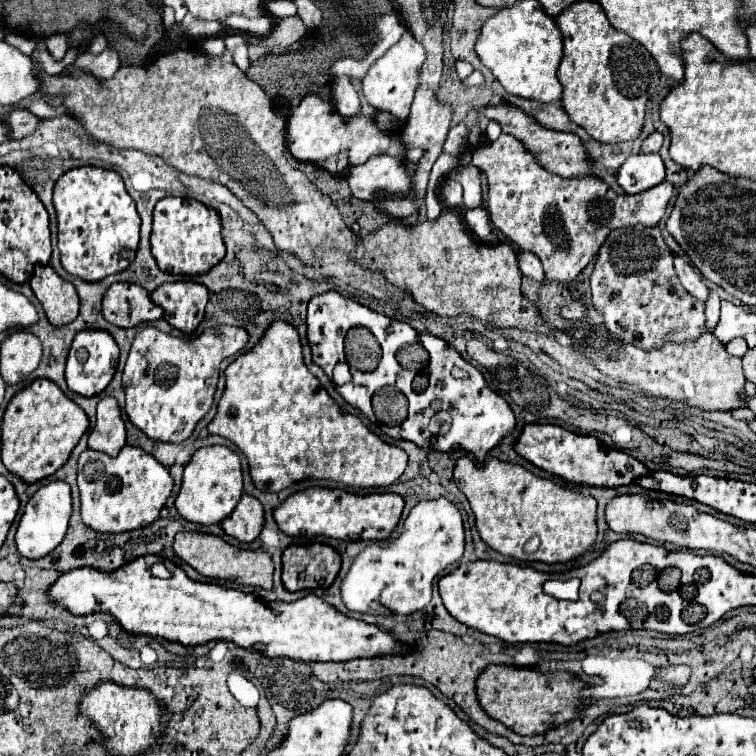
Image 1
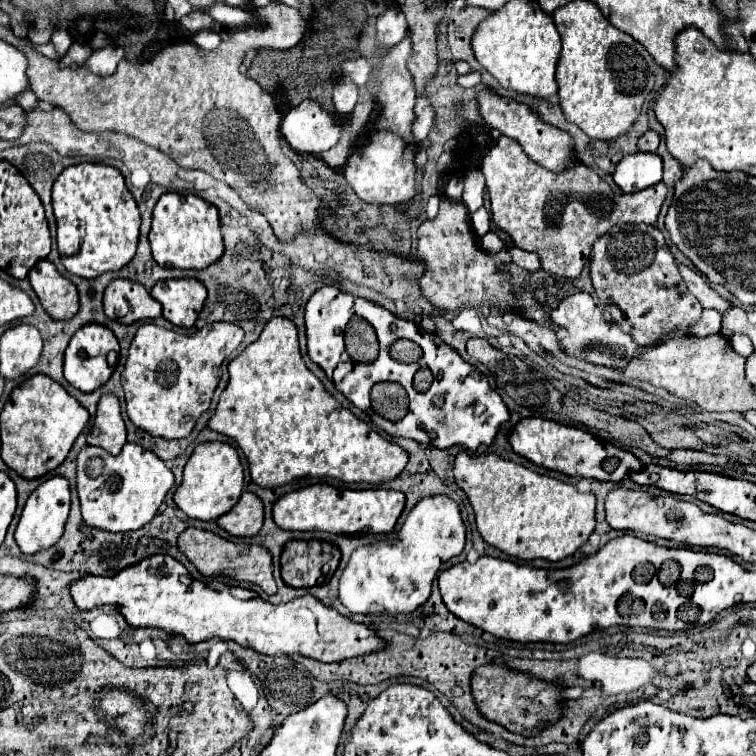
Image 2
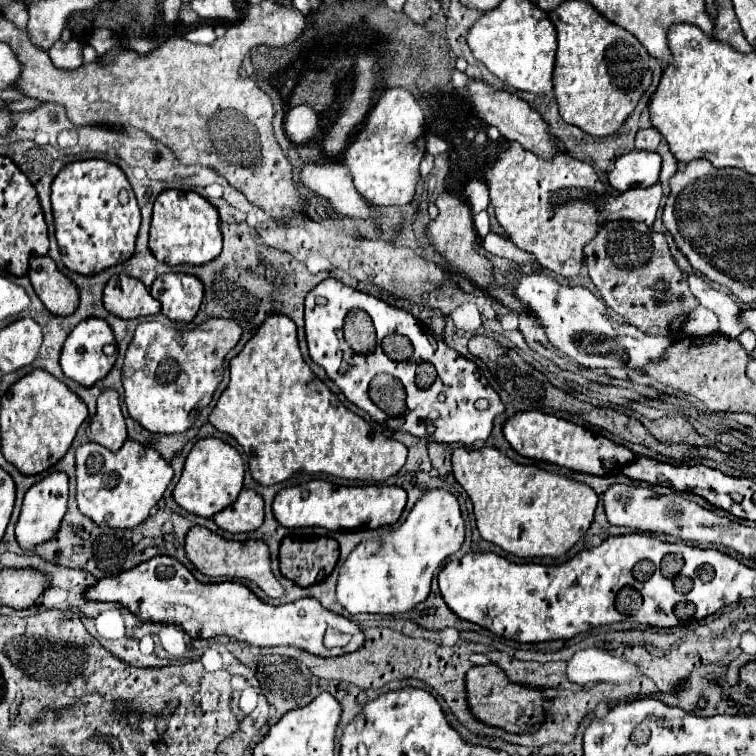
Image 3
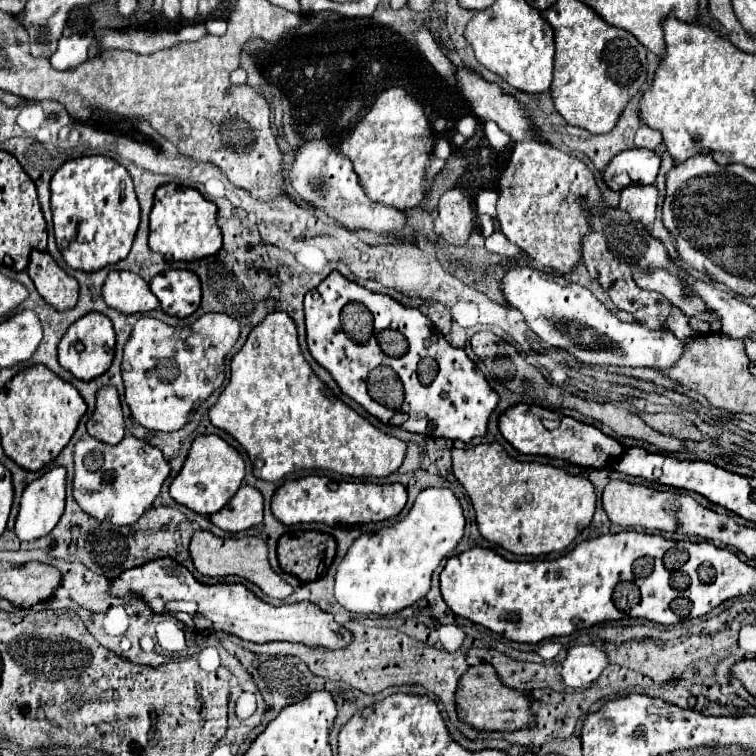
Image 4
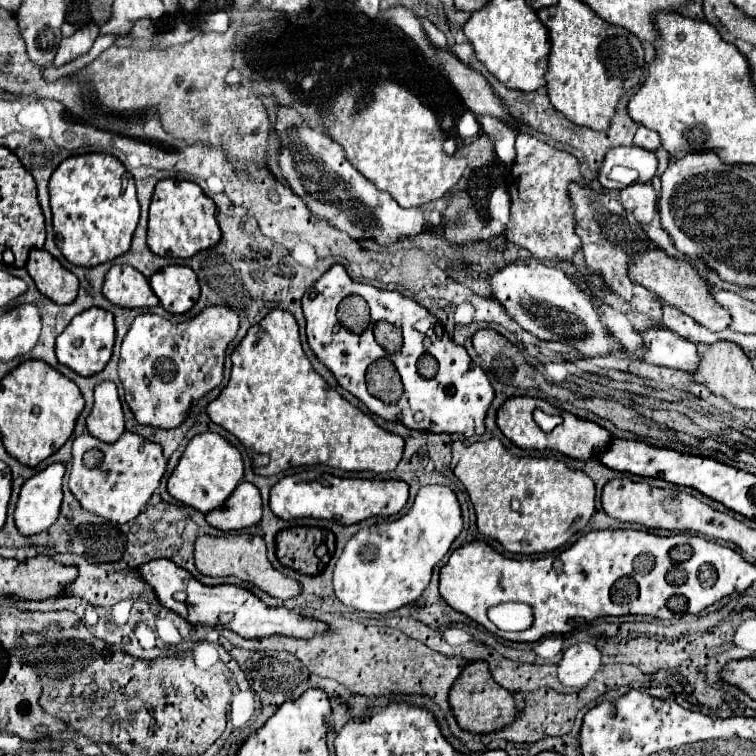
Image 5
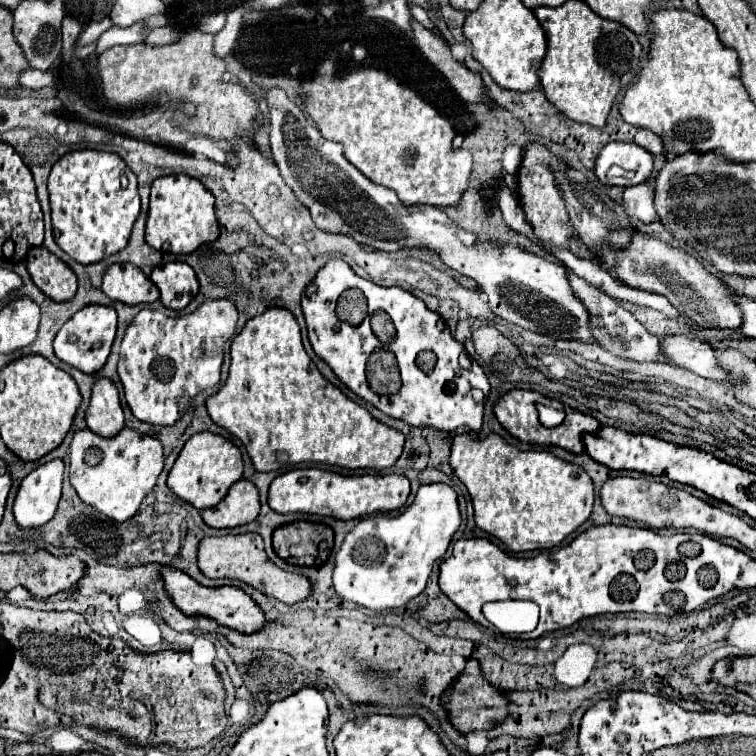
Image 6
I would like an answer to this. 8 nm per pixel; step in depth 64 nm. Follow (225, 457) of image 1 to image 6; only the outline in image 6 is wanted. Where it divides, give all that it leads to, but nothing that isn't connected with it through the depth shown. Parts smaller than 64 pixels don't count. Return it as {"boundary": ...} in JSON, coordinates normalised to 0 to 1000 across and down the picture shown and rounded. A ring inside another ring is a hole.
{"boundary":[[[265,571],[251,577],[241,590],[222,627],[222,646],[257,672],[270,675],[286,669],[299,656],[302,646],[320,632],[320,622],[320,601],[302,579],[283,571]]]}

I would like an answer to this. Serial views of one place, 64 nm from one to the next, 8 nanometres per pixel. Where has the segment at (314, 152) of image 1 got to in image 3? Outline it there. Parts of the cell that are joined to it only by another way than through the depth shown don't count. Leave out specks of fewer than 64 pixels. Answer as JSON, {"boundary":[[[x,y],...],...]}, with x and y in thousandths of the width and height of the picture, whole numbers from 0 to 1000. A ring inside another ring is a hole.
{"boundary":[[[405,138],[392,140],[378,151],[376,169],[378,169],[381,183],[389,190],[402,190],[402,188],[410,188],[410,185],[421,185],[421,188],[429,185],[429,177],[423,172],[423,156]]]}

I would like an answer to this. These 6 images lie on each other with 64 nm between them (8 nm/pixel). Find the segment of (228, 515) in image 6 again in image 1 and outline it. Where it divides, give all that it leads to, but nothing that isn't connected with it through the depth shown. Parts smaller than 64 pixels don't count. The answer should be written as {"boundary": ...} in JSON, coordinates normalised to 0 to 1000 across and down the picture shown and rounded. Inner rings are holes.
{"boundary":[[[323,653],[317,659],[315,669],[310,672],[310,677],[302,685],[296,685],[291,690],[291,696],[307,712],[312,712],[317,717],[333,717],[336,712],[341,712],[341,706],[349,696],[347,667],[336,656]]]}

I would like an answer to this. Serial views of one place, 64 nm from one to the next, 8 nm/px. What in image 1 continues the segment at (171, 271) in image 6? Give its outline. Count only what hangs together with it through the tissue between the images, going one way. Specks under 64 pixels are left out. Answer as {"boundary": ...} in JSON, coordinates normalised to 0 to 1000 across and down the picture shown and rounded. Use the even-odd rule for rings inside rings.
{"boundary":[[[257,370],[212,376],[201,386],[201,399],[217,410],[217,423],[241,439],[254,439],[270,421],[275,384]]]}

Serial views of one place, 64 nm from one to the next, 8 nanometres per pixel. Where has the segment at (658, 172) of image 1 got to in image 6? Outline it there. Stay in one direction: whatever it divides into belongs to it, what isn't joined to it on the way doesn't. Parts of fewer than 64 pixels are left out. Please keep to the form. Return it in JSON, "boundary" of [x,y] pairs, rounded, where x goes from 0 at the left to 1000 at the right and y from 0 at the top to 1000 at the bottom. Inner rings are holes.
{"boundary":[[[807,188],[802,190],[791,209],[788,209],[788,222],[786,230],[791,233],[791,238],[796,243],[807,243],[807,246],[841,246],[854,241],[854,235],[862,230],[865,225],[865,212],[862,204],[852,196],[847,196],[839,188]],[[815,217],[831,228],[839,228],[836,235],[802,235],[804,222]]]}

